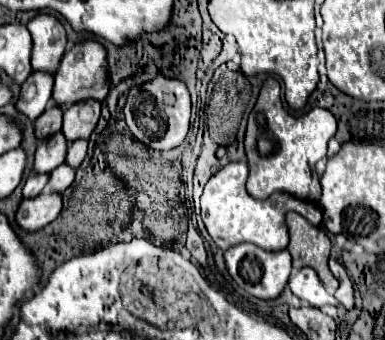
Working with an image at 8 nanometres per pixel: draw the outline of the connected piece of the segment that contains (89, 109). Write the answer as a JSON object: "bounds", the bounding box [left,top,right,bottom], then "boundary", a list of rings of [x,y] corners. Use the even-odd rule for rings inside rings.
{"bounds":[61,102,101,142],"boundary":[[[77,102],[75,106],[67,106],[67,110],[63,110],[63,128],[61,128],[67,142],[75,142],[79,138],[89,140],[91,132],[97,126],[99,112],[101,102]]]}

